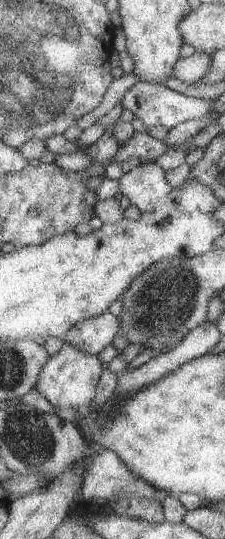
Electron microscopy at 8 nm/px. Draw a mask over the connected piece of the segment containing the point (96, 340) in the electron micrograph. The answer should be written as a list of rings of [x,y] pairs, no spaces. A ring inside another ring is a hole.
[[[106,311],[103,315],[80,321],[72,327],[65,342],[71,342],[93,355],[100,355],[114,345],[122,327],[120,316]]]

